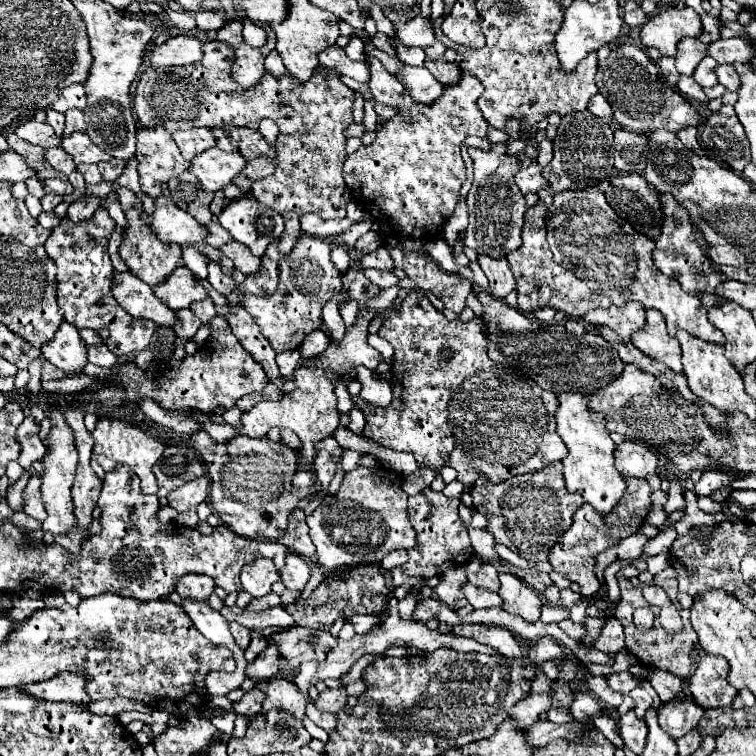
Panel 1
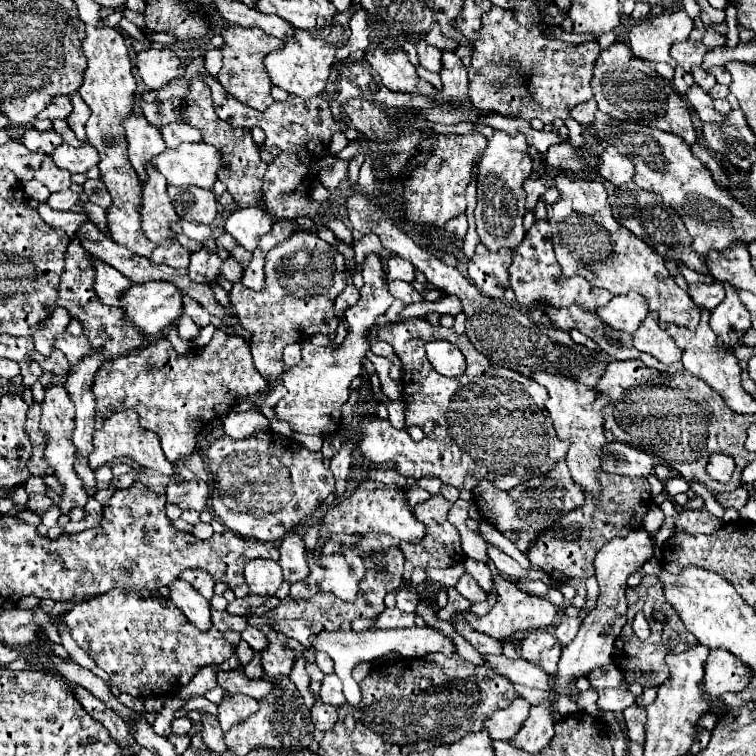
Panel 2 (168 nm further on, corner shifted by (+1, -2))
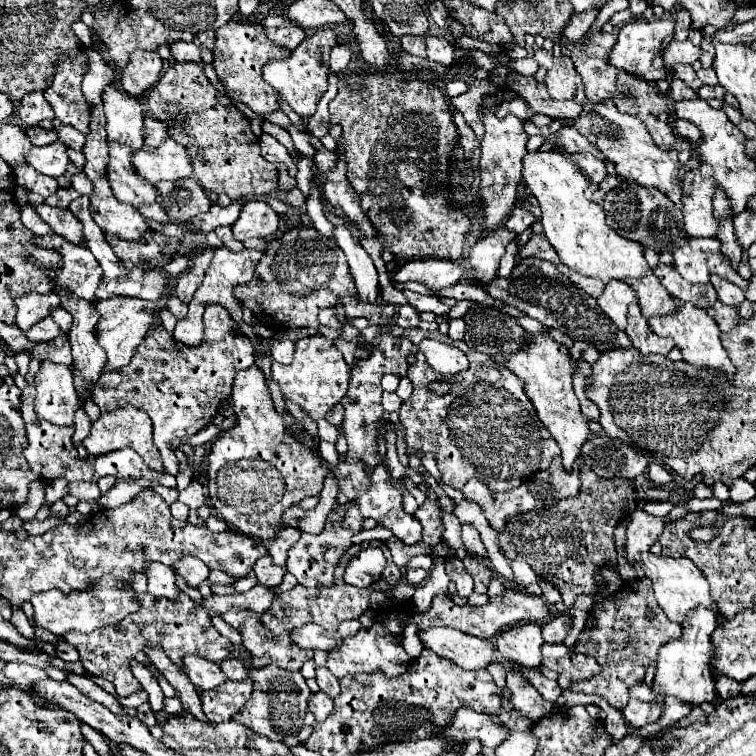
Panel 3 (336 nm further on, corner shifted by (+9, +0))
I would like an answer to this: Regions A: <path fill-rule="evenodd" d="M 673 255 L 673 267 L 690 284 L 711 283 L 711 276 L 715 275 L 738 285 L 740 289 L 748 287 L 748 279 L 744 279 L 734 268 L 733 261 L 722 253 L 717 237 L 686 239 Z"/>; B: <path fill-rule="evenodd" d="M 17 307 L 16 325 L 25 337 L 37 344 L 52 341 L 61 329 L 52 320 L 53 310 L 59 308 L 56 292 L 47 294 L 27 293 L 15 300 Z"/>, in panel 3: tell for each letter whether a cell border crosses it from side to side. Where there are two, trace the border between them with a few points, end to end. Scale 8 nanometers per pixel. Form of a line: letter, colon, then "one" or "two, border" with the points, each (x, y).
A: one
B: two, border (50, 316), (37, 322), (24, 333)

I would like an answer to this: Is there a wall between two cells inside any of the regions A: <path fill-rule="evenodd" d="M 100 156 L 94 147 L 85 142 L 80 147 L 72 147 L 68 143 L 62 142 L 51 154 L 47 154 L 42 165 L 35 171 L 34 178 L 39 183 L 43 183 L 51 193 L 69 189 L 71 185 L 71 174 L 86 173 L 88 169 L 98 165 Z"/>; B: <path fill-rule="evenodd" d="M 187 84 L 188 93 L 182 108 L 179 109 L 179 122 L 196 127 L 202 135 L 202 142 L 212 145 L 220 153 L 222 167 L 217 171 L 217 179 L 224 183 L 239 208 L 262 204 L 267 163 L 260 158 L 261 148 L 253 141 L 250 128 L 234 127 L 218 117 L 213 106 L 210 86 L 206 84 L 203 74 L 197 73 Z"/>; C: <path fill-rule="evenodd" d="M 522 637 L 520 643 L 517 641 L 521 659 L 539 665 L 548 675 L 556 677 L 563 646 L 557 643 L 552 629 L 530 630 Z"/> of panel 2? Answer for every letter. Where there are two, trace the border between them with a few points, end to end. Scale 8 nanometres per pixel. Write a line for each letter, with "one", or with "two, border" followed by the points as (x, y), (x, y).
A: two, border (51, 154), (51, 159), (57, 166), (71, 173)
B: one
C: two, border (556, 643), (540, 654), (539, 664)

